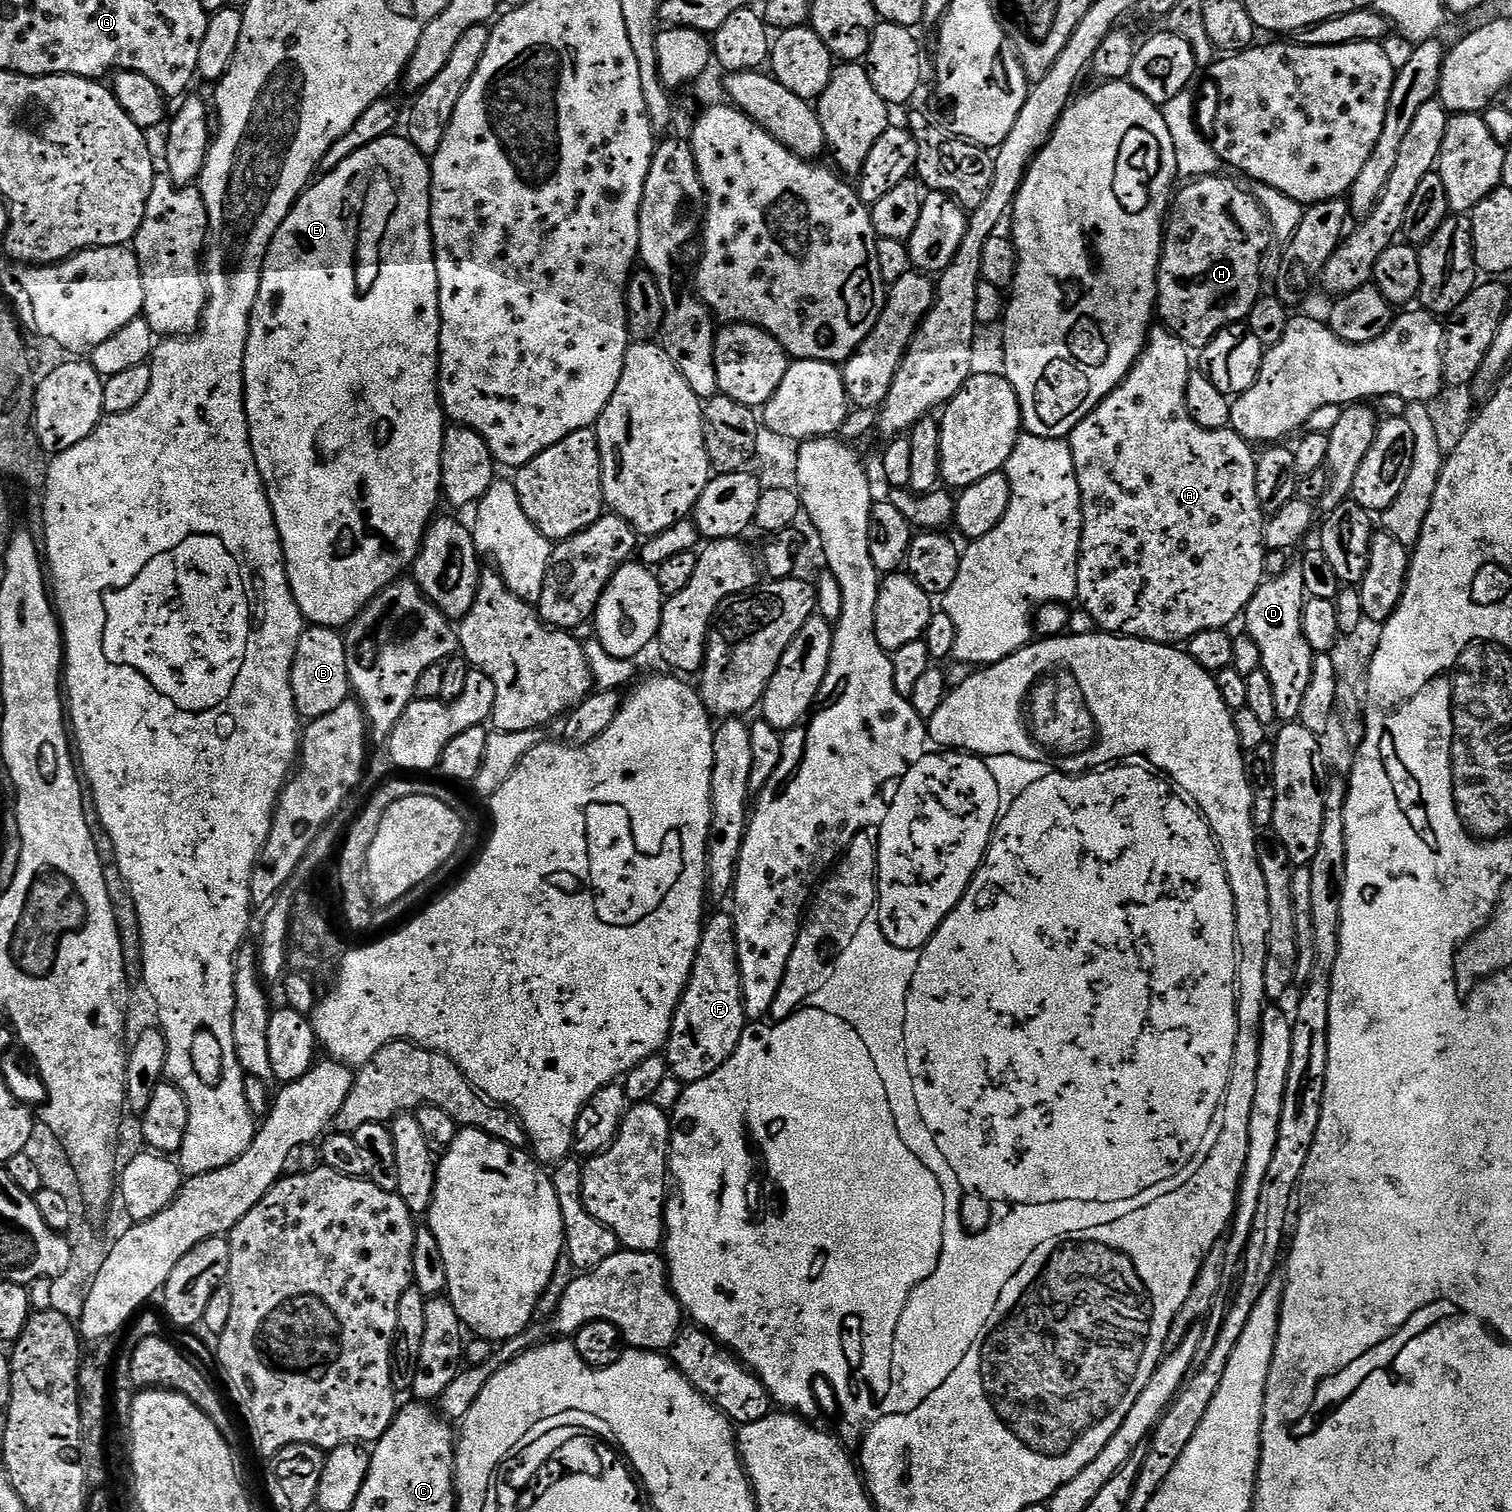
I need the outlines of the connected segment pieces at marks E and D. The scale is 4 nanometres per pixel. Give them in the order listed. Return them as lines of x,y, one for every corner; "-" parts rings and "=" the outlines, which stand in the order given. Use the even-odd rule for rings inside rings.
389,134
389,135
386,135
386,136
383,136
383,137
382,137
382,138
378,138
378,139
377,139
377,140
375,140
375,141
374,141
374,142
370,142
370,146
362,146
362,150
358,150
358,151
357,151
357,152
355,152
355,153
354,153
354,154
350,154
350,158
346,158
346,159
345,159
345,160
344,160
344,161
343,161
343,162
342,162
342,163
340,163
340,164
339,164
339,165
338,165
338,166
337,166
337,167
336,167
336,168
335,168
335,170
333,170
333,172
326,172
326,173
323,173
323,175
321,175
321,176
320,176
320,177
319,177
319,179
317,179
317,180
316,180
316,181
315,181
315,183
313,183
313,184
312,184
312,185
311,185
311,186
309,186
309,187
307,187
307,188
305,188
305,189
304,189
304,191
303,191
303,192
301,192
301,193
300,193
300,197
299,197
299,198
298,198
298,199
297,199
297,200
296,200
296,204
295,204
295,206
293,206
293,208
291,208
291,209
290,209
290,210
289,210
289,212
288,212
288,217
286,217
286,219
285,219
285,220
284,220
284,221
283,221
283,222
282,222
282,226
278,226
278,230
277,230
277,231
276,231
276,233
275,233
275,234
274,234
274,238
273,238
273,239
272,239
272,241
271,241
271,242
270,242
270,246
269,246
269,247
268,247
268,252
267,252
267,254
266,254
266,255
265,255
265,256
264,256
264,273
262,273
262,275
261,275
261,276
260,276
260,285
259,285
259,286
258,286
258,298
257,298
257,299
256,299
256,301
255,301
255,302
254,302
254,306
253,306
253,307
252,307
252,314
251,314
251,316
249,316
249,318
248,318
248,340
247,340
247,341
246,341
246,350
245,350
245,351
244,351
244,409
245,409
245,410
246,410
246,418
247,418
247,419
248,419
248,433
249,433
249,434
250,434
250,446
251,446
251,447
252,447
252,453
253,453
253,454
254,454
254,458
255,458
255,459
256,459
256,461
257,461
257,462
258,462
258,470
259,470
259,471
260,471
260,473
261,473
261,474
262,474
262,478
263,478
263,479
264,479
264,489
265,489
265,490
266,490
266,494
267,494
267,495
268,495
268,501
269,501
269,502
270,502
270,506
271,506
271,507
272,507
272,513
273,513
273,514
274,514
274,522
275,522
275,523
276,523
276,529
277,529
277,530
278,530
278,534
279,534
279,535
280,535
280,545
281,545
281,546
282,546
282,550
283,550
283,551
284,551
284,569
285,569
285,570
286,570
286,574
287,574
287,575
288,575
288,585
289,585
289,586
290,586
290,590
291,590
291,591
292,591
292,594
293,594
293,596
294,596
294,602
295,602
295,603
296,603
296,606
297,606
297,608
298,608
298,610
299,610
299,611
300,611
300,613
301,613
301,615
303,615
303,616
304,616
304,619
305,619
305,621
307,621
307,623
308,623
308,624
309,624
309,625
312,625
312,626
315,626
315,627
317,627
317,628
334,628
334,629
337,629
337,630
340,630
340,629
343,629
343,628
344,628
344,627
345,627
345,626
347,626
347,625
349,625
349,624
351,624
351,623
352,623
352,621
353,621
353,620
355,620
355,619
356,619
356,617
357,617
357,616
359,616
359,614
360,614
360,610
361,610
361,609
362,609
362,608
364,608
364,607
366,607
366,605
367,605
367,604
368,604
368,603
369,603
369,602
371,602
371,601
372,601
372,599
373,599
373,598
375,598
375,596
377,596
377,594
378,594
378,593
380,593
380,592
382,592
382,591
384,591
384,589
385,589
385,588
387,588
387,587
388,587
388,585
389,585
389,584
391,584
391,583
393,583
393,582
395,582
395,581
397,581
397,580
399,580
399,579
401,579
401,577
403,577
403,576
404,576
404,575
405,575
405,573
407,573
407,572
404,572
404,571
406,571
406,570
407,570
407,568
408,568
408,571
409,571
409,569
411,569
411,568
412,568
412,567
413,567
413,565
415,565
415,563
416,563
416,556
417,556
417,555
418,555
418,553
420,553
420,550
421,550
421,547
422,547
422,545
423,545
423,543
424,543
424,533
425,533
425,532
427,532
427,531
428,531
428,526
429,526
429,524
431,524
431,523
432,523
432,521
433,521
433,519
434,519
434,517
435,517
435,516
436,516
436,515
437,515
437,512
436,512
436,507
438,507
438,506
439,506
439,504
442,504
442,450
443,450
443,449
444,449
444,433
445,433
445,431
446,431
446,417
445,417
445,415
444,415
444,405
443,405
443,404
441,404
441,402
440,402
440,287
439,287
439,286
438,286
438,270
437,270
437,269
436,269
436,252
435,252
435,250
433,250
433,248
432,248
432,219
431,219
431,218
430,218
430,210
431,210
431,209
432,209
432,169
431,169
431,167
430,167
430,160
429,160
429,157
427,157
427,156
424,156
424,155
423,155
423,154
422,154
422,153
420,153
420,151
418,151
418,150
417,150
417,148
415,148
415,147
414,147
414,146
413,146
413,145
412,145
412,144
411,144
411,143
410,143
410,141
409,141
409,140
408,140
408,139
406,139
406,138
405,138
405,137
404,137
404,136
403,136
403,135
400,135
400,136
396,136
396,135
397,135
397,134
=
1288,566
1284,571
1265,579
1242,613
1242,621
1248,627
1245,628
1247,635
1251,636
1260,651
1260,667
1270,678
1276,715
1284,722
1292,722
1299,717
1302,698
1306,698
1312,677
1314,653
1302,628
1305,599
1302,570
1299,566

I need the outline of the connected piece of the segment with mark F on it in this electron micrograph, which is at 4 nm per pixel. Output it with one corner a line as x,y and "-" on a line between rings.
727,911
716,912
713,916
711,913
707,917
696,951
696,960
692,964
692,976
688,979
683,996
680,997
676,1013
672,1015
672,1029
666,1045
666,1061
671,1075
689,1085
714,1074
727,1062
730,1054
734,1054
745,1027
744,986
740,983
740,959
736,953
736,923

